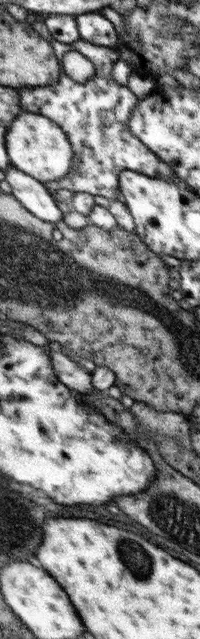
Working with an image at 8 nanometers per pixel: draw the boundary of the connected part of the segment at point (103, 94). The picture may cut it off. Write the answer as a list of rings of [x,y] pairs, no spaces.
[[[78,40],[71,44],[57,43],[54,55],[62,56],[68,51],[77,51],[93,63],[93,75],[83,83],[71,81],[69,77],[59,77],[59,81],[49,85],[38,85],[37,88],[24,86],[18,88],[21,111],[38,114],[50,118],[59,125],[79,156],[80,162],[71,169],[71,177],[63,177],[57,181],[43,183],[49,193],[58,189],[102,195],[107,199],[115,199],[120,191],[118,176],[123,171],[136,171],[147,177],[167,178],[178,181],[173,169],[163,163],[130,129],[130,117],[134,106],[138,104],[135,95],[127,87],[115,83],[111,77],[111,65],[118,58],[115,48],[92,45],[87,41]]]

